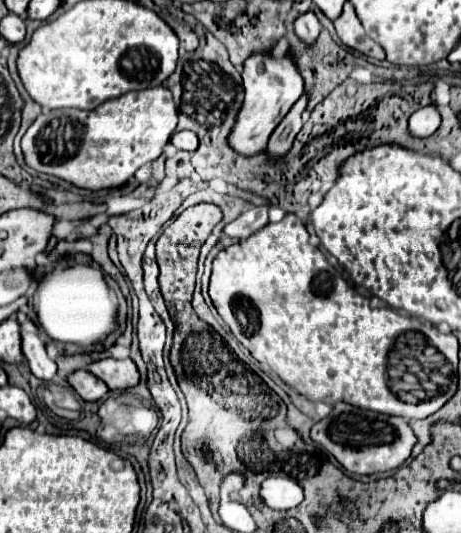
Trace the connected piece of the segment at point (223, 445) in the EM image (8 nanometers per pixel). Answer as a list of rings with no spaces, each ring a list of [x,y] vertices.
[[[197,204],[183,210],[157,240],[161,294],[167,302],[171,318],[175,320],[171,364],[187,398],[189,410],[193,410],[193,406],[201,406],[201,402],[213,402],[213,406],[217,406],[217,410],[193,414],[181,436],[183,456],[197,472],[199,484],[205,488],[211,504],[219,504],[221,482],[231,472],[243,474],[245,480],[257,488],[261,488],[265,478],[281,474],[281,456],[275,456],[273,450],[269,450],[265,430],[261,430],[265,422],[257,422],[257,418],[271,418],[271,414],[287,412],[283,400],[269,390],[269,386],[243,360],[239,360],[233,348],[207,322],[203,322],[191,306],[199,248],[219,220],[221,210],[215,204]]]

